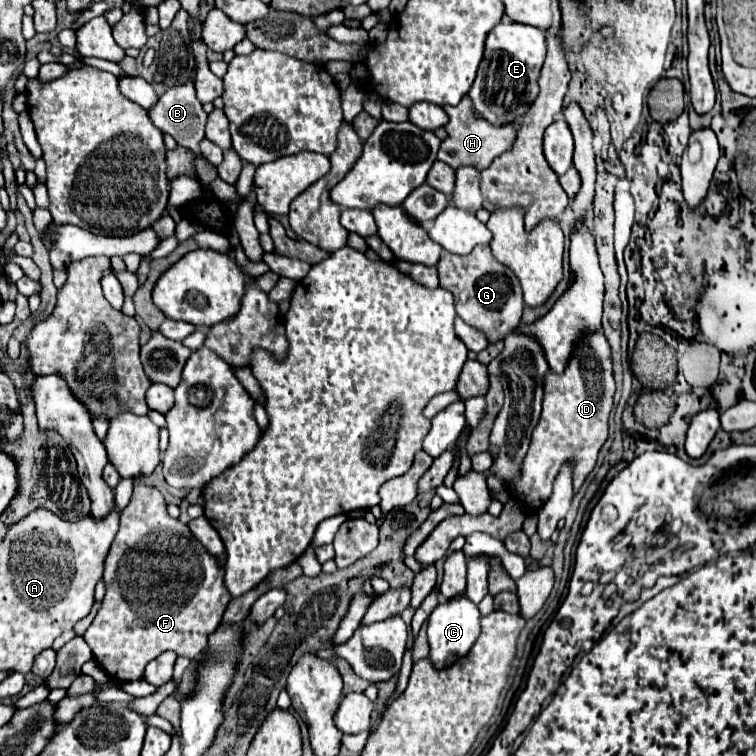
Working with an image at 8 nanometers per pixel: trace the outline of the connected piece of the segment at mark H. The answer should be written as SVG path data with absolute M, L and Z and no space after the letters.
M463 98L463 102L459 102L457 106L445 106L445 112L449 114L449 124L445 126L445 130L449 132L449 138L441 142L437 160L443 160L445 164L449 164L455 170L461 166L469 166L469 164L475 164L479 170L487 168L493 162L493 158L497 158L499 154L509 150L511 142L515 140L513 124L493 128L489 122L479 122L475 118L475 114L471 114L469 98Z

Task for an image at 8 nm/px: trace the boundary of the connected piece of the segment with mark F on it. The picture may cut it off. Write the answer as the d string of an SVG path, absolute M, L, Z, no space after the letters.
M137 484L131 502L121 514L119 532L105 560L103 578L107 584L107 594L103 598L99 614L95 616L83 638L103 670L107 670L107 674L119 682L141 680L147 662L167 650L195 658L207 646L207 638L217 630L223 612L231 600L231 594L223 584L223 576L223 566L213 554L203 548L189 526L167 514L163 494L153 486Z

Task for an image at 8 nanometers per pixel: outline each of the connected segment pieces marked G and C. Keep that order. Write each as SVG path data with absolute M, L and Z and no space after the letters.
M487 244L475 246L475 250L467 256L455 256L445 254L439 264L439 284L453 292L455 296L455 308L459 318L463 318L467 324L477 326L477 330L485 330L491 334L491 344L505 338L515 326L521 322L523 312L523 290L517 280L517 276L503 264L499 264L491 248Z
M465 596L455 598L455 602L443 602L431 612L427 624L427 638L429 638L429 660L433 662L435 668L443 670L471 650L481 632L479 620L481 620L479 608Z

